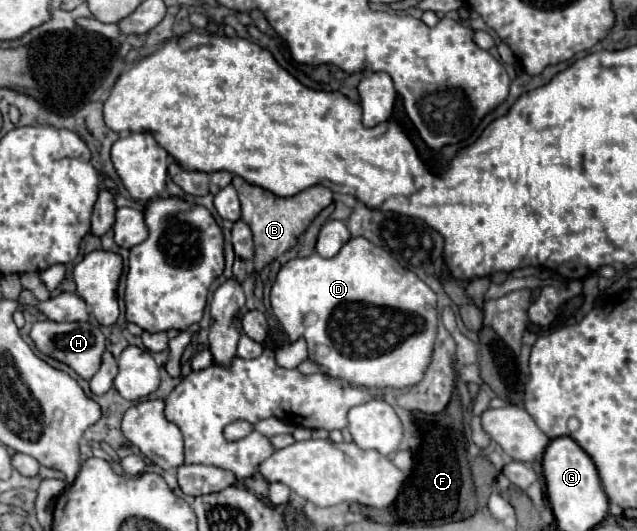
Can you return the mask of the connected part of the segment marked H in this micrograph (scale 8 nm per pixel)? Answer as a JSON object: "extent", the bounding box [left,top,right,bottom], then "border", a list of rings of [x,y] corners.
{"extent":[31,320,105,380],"border":[[[39,320],[31,328],[31,338],[37,344],[37,348],[51,358],[65,362],[71,366],[81,378],[91,380],[93,374],[99,370],[101,354],[105,352],[105,336],[99,330],[99,326],[91,322],[53,322],[53,320]]]}

